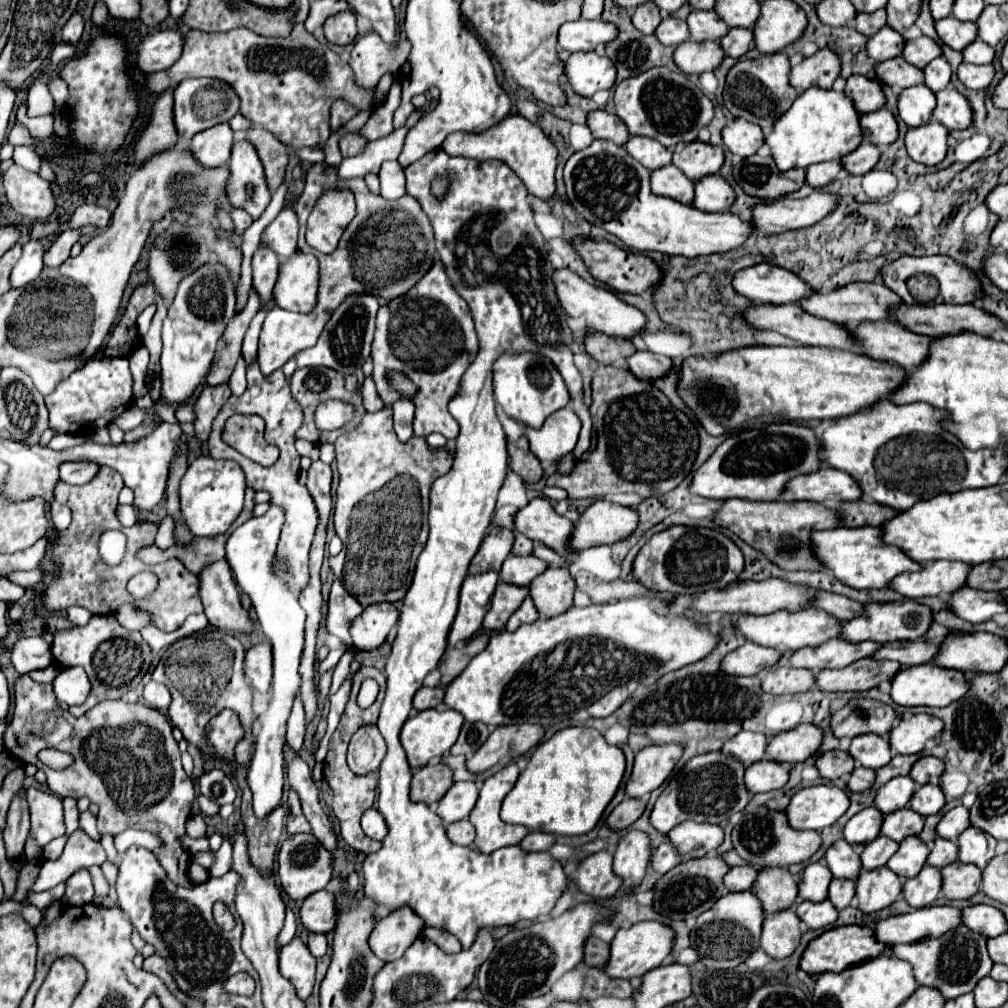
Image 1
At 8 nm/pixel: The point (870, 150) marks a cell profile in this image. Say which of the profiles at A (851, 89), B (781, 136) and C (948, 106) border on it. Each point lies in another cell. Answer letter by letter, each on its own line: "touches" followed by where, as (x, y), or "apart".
A: apart
B: touches (852, 151)
C: apart

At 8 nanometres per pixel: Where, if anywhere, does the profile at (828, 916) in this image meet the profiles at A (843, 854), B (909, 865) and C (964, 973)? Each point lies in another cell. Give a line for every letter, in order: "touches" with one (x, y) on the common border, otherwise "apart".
A: apart
B: apart
C: apart

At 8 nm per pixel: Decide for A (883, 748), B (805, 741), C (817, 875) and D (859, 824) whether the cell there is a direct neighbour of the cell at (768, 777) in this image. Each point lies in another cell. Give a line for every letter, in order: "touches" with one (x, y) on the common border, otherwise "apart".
A: apart
B: touches (777, 761)
C: apart
D: apart

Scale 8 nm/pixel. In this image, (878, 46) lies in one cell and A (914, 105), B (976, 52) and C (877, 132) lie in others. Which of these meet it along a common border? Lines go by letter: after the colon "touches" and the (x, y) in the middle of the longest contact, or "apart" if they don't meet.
A: apart
B: apart
C: apart

